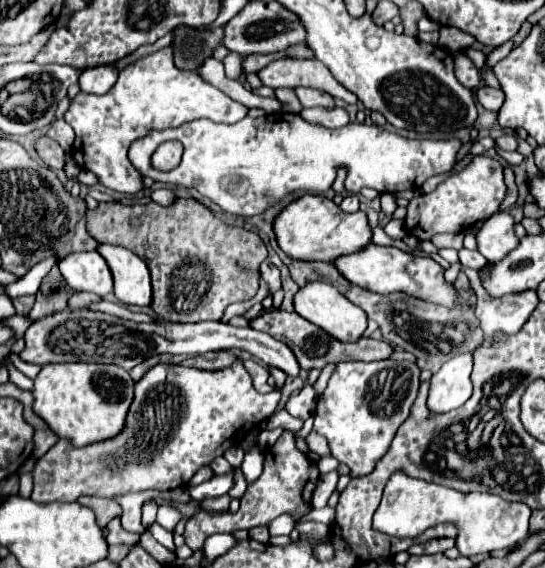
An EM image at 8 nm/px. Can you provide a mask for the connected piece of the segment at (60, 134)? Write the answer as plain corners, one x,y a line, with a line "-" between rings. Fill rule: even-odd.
65,98
65,100
59,102
57,120
49,126
47,136
51,136
55,142
59,142
65,150
71,150
71,144
73,144
73,128
63,120
63,114
65,114
67,108
69,108
69,98

